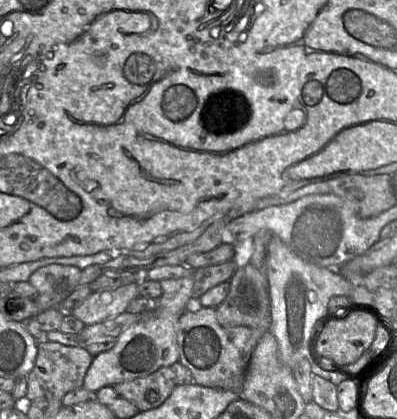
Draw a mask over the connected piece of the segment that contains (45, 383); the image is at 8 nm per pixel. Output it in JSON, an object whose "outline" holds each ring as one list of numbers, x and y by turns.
{"outline":[[44,338,38,340,38,353,32,370,27,375,26,397,32,402,37,399,62,401,66,393,83,386,84,377,93,356,84,347,72,347]]}

